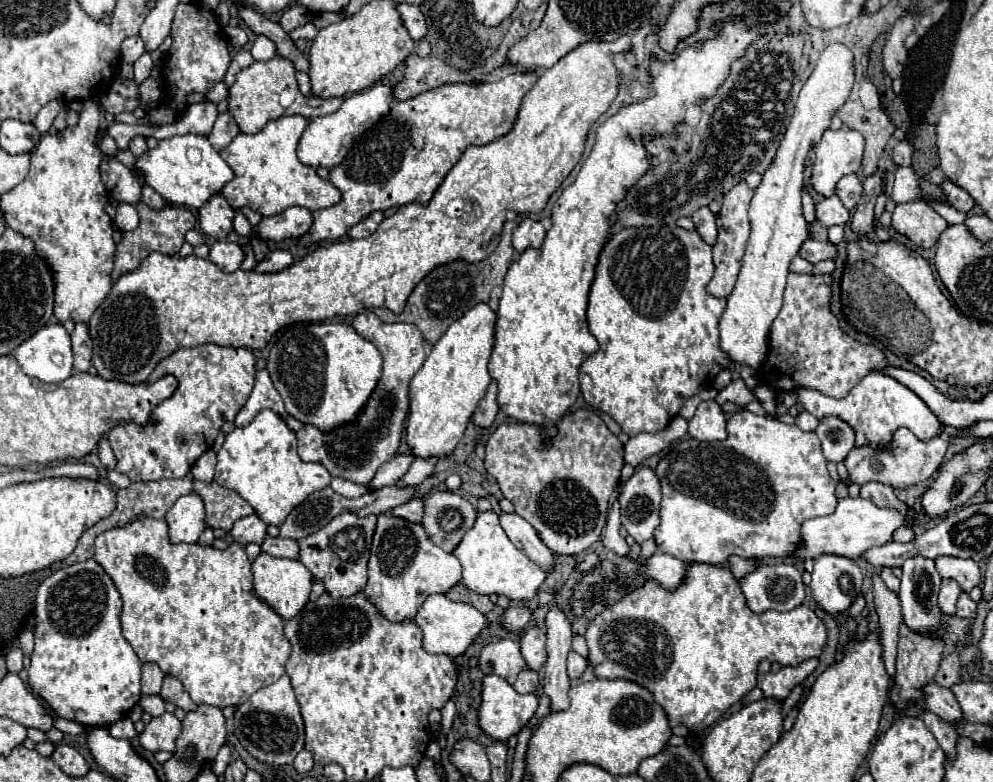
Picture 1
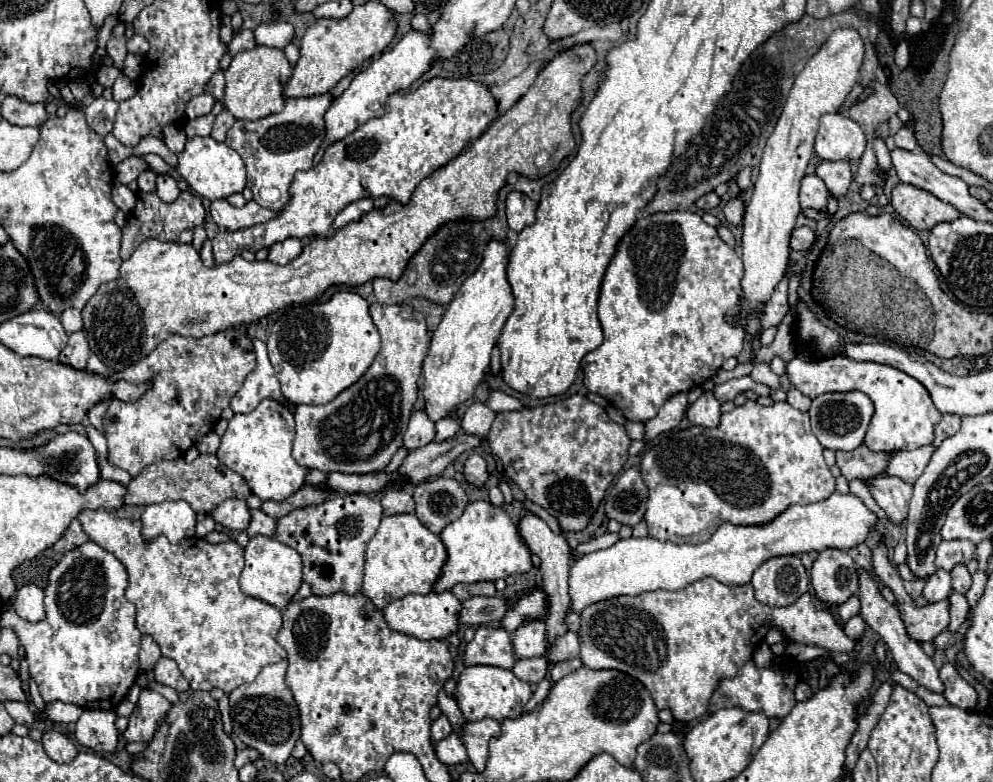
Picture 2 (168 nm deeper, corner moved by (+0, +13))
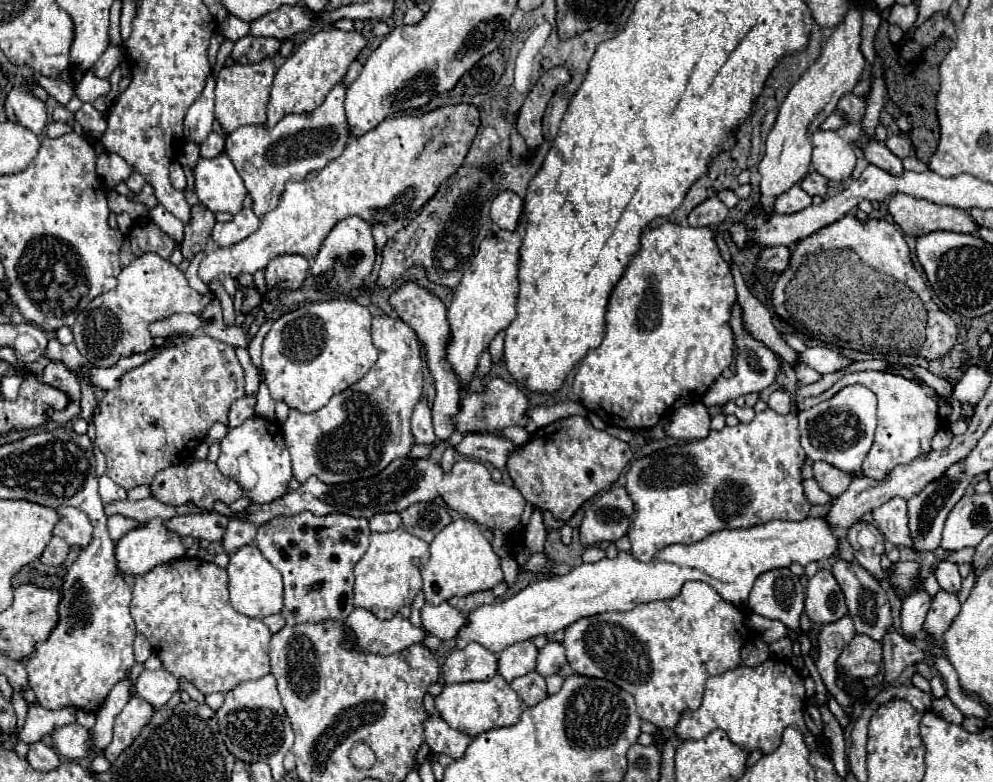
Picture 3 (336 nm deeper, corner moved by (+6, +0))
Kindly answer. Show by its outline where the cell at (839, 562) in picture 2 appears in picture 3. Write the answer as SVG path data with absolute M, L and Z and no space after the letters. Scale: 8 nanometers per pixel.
M820 569L808 579L806 615L814 623L834 623L848 613L844 593L828 569Z

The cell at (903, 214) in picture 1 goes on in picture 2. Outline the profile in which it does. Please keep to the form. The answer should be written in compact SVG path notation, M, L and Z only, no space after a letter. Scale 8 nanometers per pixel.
M898 184L892 190L890 202L894 210L916 230L930 230L940 222L952 222L960 216L952 204L946 204L934 194L912 184Z

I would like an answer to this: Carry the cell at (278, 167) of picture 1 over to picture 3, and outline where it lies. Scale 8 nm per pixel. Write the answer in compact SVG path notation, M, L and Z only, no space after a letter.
M338 83L330 89L324 103L312 113L284 115L272 129L264 125L244 125L238 127L234 133L226 135L224 153L230 157L236 171L240 173L246 191L252 197L252 211L258 217L276 209L284 193L286 181L302 181L310 171L324 169L332 159L336 159L344 151L348 141L344 93L344 85Z

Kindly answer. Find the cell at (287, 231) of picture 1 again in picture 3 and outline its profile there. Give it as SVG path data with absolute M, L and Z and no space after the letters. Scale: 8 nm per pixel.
M242 209L240 213L234 215L232 221L228 223L216 223L212 229L212 239L220 247L230 247L248 235L252 235L260 227L260 219L254 215L252 209Z

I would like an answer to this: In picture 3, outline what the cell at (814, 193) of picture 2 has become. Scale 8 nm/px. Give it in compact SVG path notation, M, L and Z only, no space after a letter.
M794 185L792 189L788 189L786 193L782 193L776 199L774 209L776 209L776 213L796 213L810 205L812 205L812 197L808 193L804 193L804 189L800 189L800 185Z

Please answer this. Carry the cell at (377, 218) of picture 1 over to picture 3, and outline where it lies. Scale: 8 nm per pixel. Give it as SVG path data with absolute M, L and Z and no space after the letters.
M346 217L342 219L324 239L318 255L312 261L312 275L332 275L330 289L336 289L344 295L350 295L352 289L362 287L362 279L372 271L376 259L372 227L362 217Z

